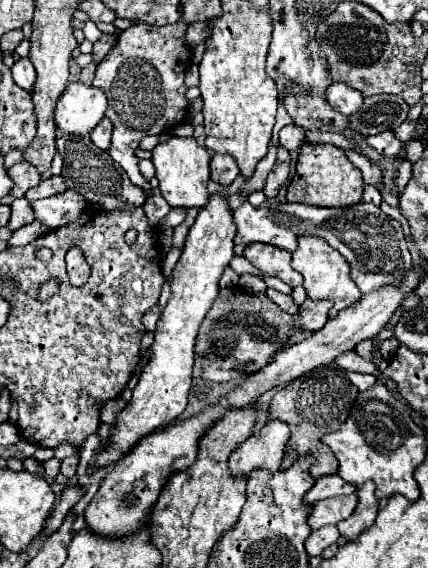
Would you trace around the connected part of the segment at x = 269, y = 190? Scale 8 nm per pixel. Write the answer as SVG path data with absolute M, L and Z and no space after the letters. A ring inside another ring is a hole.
M277 146L277 162L275 162L271 174L267 176L267 182L263 188L267 198L275 198L279 194L279 188L283 186L283 182L287 180L287 174L289 174L289 162L291 162L289 150L283 146Z

